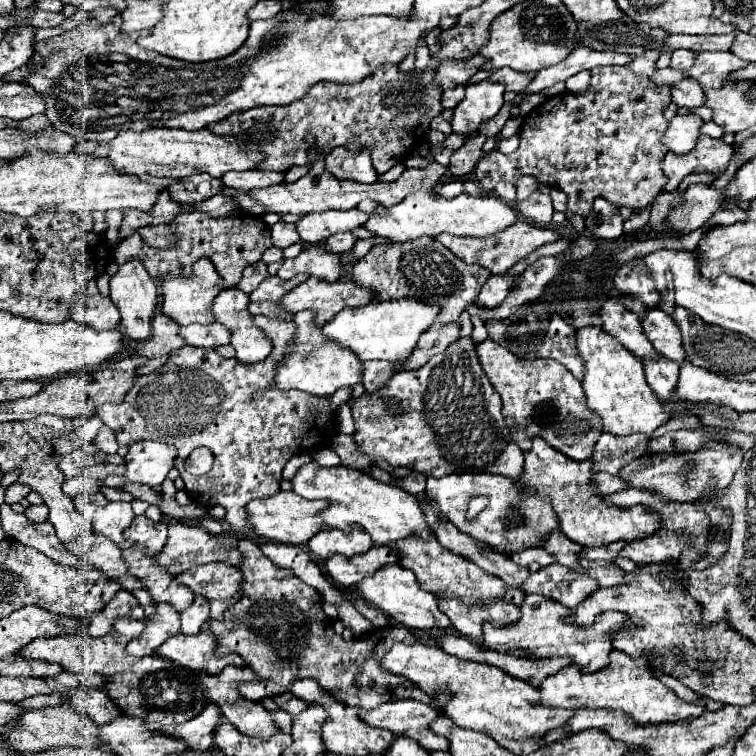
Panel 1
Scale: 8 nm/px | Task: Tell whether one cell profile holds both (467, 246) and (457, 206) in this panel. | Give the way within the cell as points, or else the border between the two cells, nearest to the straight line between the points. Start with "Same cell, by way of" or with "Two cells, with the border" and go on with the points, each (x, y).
Two cells, with the border (434, 238), (441, 234), (450, 234), (483, 239), (507, 229), (507, 226), (513, 225), (520, 217)

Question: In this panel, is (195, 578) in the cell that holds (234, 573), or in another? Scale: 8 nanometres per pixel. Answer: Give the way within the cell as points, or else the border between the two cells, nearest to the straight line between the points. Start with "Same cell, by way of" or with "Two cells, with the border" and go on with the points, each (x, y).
Same cell, by way of (208, 570)

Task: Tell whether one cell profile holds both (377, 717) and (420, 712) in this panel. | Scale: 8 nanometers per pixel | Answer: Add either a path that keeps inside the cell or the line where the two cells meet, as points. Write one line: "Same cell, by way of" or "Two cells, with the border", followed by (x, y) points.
Same cell, by way of (392, 707)

